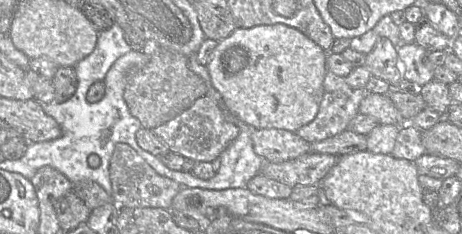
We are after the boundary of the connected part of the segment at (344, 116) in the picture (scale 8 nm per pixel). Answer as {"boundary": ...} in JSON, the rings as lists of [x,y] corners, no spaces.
{"boundary":[[[327,70],[324,78],[324,95],[316,117],[295,133],[311,144],[345,131],[349,122],[359,113],[360,103],[367,94],[374,93],[367,93],[366,89],[351,88],[344,78]]]}

